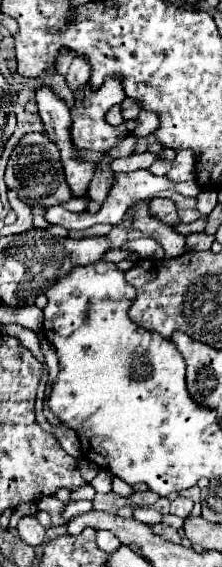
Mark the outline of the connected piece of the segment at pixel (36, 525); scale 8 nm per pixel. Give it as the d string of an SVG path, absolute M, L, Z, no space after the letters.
M23 517L17 525L17 531L21 535L21 539L31 545L31 547L37 547L43 543L43 537L45 537L45 527L35 519L35 517Z

